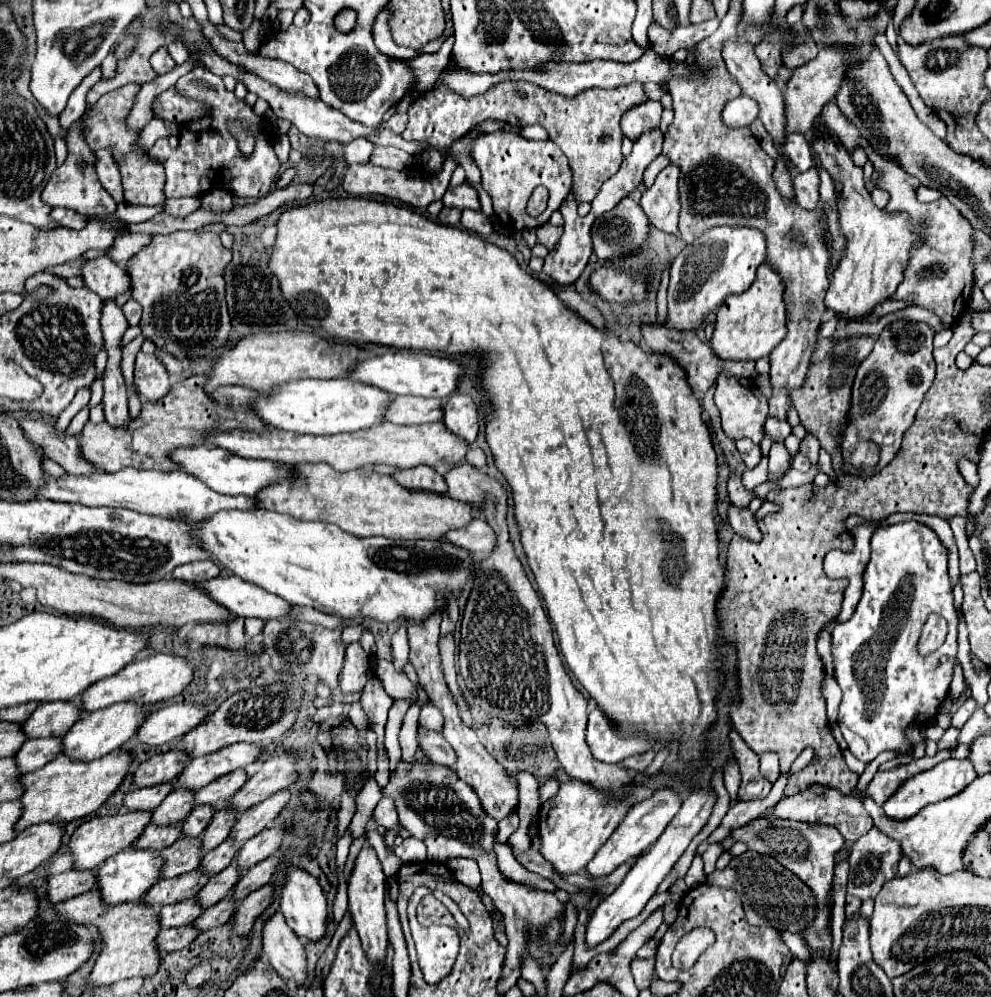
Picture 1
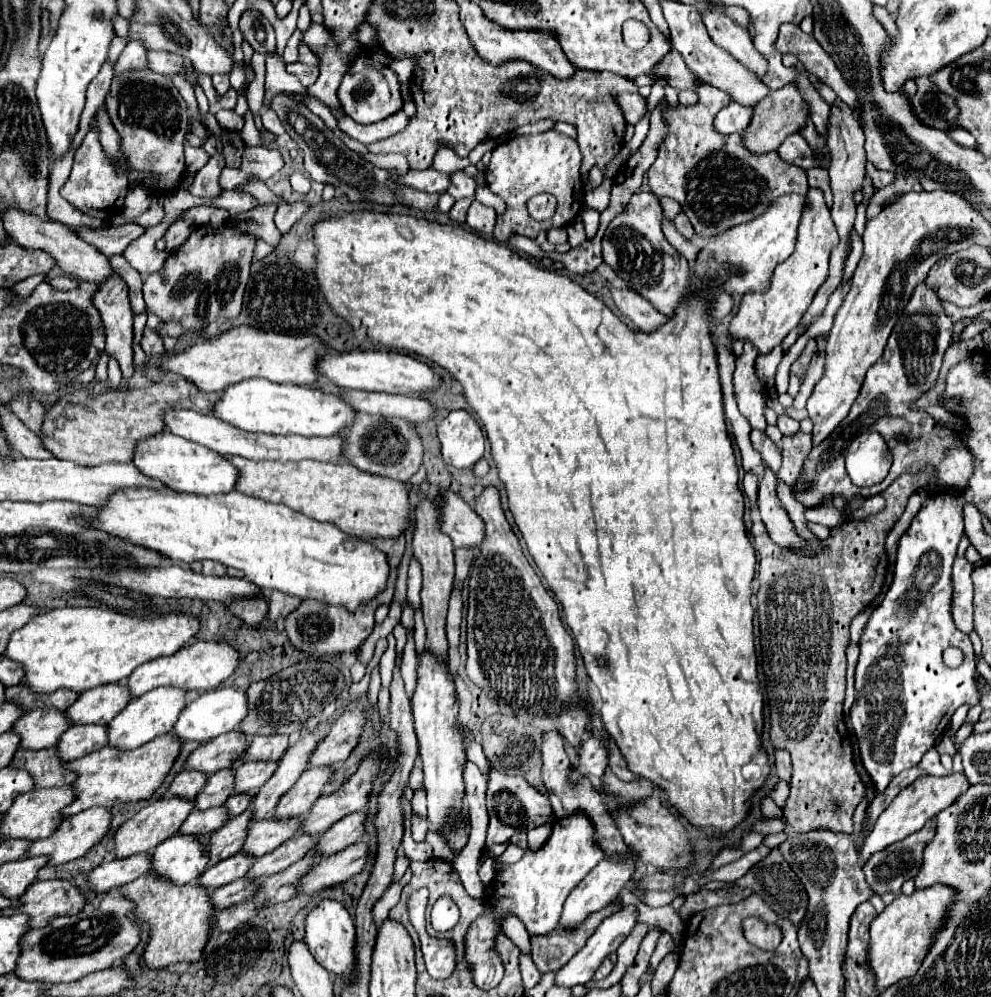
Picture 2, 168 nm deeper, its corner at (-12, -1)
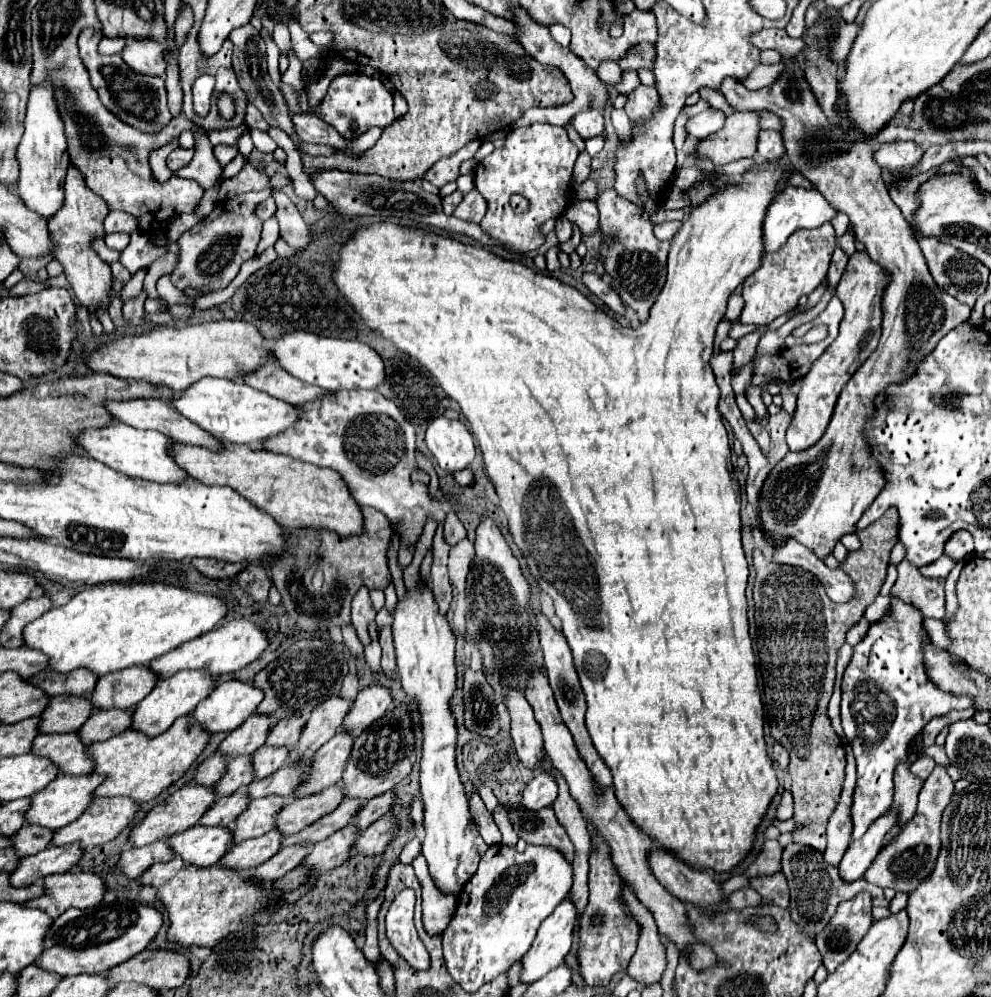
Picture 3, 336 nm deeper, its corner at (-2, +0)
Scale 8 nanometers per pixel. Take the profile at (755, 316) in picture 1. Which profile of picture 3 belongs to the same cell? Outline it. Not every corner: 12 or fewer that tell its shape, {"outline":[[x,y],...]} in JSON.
{"outline":[[796,231],[742,285],[740,323],[766,327],[824,281],[836,235]]}

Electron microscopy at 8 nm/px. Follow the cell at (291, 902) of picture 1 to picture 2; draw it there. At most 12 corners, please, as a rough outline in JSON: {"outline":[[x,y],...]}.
{"outline":[[324,898],[306,914],[304,942],[332,974],[354,970],[354,918]]}

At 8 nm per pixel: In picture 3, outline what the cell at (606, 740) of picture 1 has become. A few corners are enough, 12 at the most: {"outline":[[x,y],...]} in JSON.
{"outline":[[540,771],[526,785],[520,807],[550,807],[558,785]]}

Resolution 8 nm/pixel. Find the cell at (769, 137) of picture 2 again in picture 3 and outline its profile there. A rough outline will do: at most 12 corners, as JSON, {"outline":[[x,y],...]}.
{"outline":[[736,111],[696,145],[714,165],[754,157],[758,113]]}

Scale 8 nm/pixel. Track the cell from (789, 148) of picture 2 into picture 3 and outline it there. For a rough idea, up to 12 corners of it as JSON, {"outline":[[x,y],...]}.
{"outline":[[760,129],[758,155],[768,161],[784,159],[778,131]]}

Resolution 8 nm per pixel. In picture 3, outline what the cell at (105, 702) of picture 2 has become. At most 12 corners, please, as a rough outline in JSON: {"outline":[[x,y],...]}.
{"outline":[[146,665],[108,673],[92,693],[96,709],[136,707],[156,683]]}

